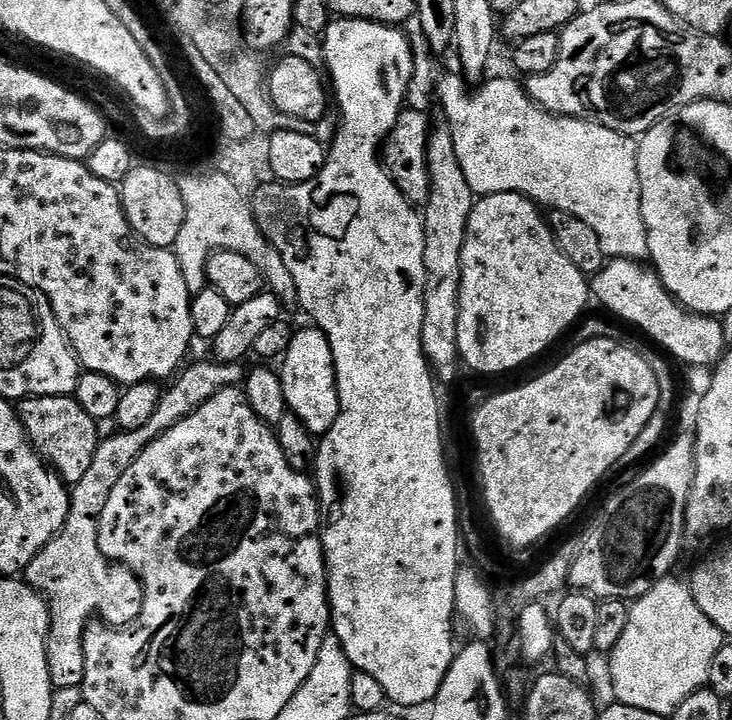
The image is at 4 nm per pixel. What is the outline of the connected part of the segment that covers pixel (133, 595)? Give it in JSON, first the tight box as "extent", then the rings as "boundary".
{"extent":[22,358,246,689],"boundary":[[[209,358],[201,364],[190,364],[175,377],[176,385],[163,393],[159,408],[146,426],[138,426],[138,430],[129,432],[120,430],[117,436],[105,435],[101,439],[94,462],[90,462],[90,470],[86,470],[77,484],[71,485],[68,513],[62,530],[58,530],[55,538],[28,563],[22,573],[23,579],[48,602],[50,626],[46,658],[53,689],[79,689],[83,685],[86,678],[84,631],[93,623],[95,616],[92,615],[99,610],[100,604],[124,604],[125,625],[134,623],[138,614],[142,614],[144,583],[140,577],[135,576],[125,564],[113,564],[106,554],[102,554],[102,550],[98,550],[98,522],[102,518],[102,510],[106,510],[110,490],[114,490],[118,478],[126,474],[145,446],[157,440],[171,424],[189,416],[194,408],[218,394],[218,390],[244,383],[246,368],[243,363],[221,364]]]}

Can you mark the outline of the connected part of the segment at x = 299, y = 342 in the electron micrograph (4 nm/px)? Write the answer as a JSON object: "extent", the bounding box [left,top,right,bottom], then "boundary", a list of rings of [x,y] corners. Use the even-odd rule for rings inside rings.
{"extent":[278,327,340,438],"boundary":[[[307,327],[301,332],[300,329],[293,331],[288,353],[283,356],[278,371],[282,390],[286,394],[288,410],[298,418],[302,418],[302,426],[306,426],[306,430],[310,430],[313,437],[322,438],[328,433],[330,426],[334,426],[340,413],[336,367],[332,347],[326,334],[321,328]]]}

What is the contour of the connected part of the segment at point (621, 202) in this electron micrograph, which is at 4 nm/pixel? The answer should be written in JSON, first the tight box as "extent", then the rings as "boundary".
{"extent":[438,74,648,261],"boundary":[[[448,74],[438,82],[438,98],[443,110],[441,113],[454,134],[454,151],[458,153],[462,174],[466,174],[466,182],[470,182],[472,193],[477,197],[503,192],[529,196],[545,209],[582,218],[582,222],[586,222],[586,226],[591,226],[594,234],[598,234],[598,242],[602,242],[605,257],[647,261],[648,231],[642,218],[637,141],[595,120],[555,116],[553,112],[547,112],[529,98],[525,85],[519,79],[490,80],[481,83],[477,92],[468,89],[471,87],[460,74]]]}

